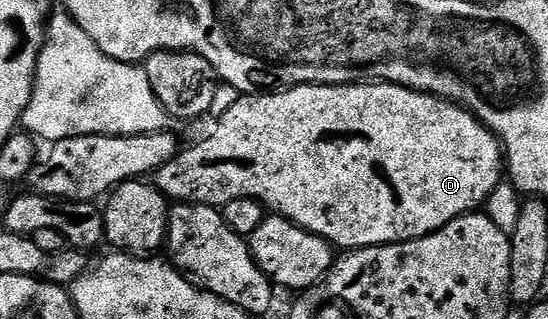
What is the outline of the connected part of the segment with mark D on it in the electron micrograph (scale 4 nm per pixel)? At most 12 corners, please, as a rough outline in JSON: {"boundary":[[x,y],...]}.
{"boundary":[[379,80],[240,96],[154,175],[341,251],[502,181],[468,110]]}

